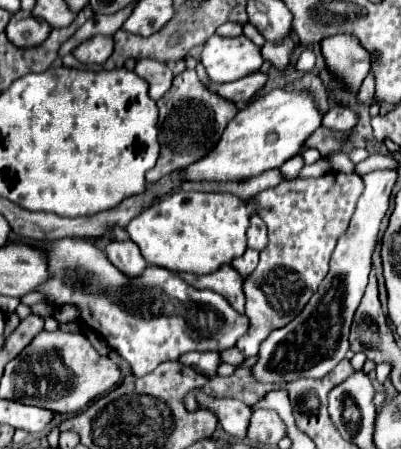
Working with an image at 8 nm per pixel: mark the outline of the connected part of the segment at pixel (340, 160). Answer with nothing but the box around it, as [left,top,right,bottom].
[330,153,354,173]

